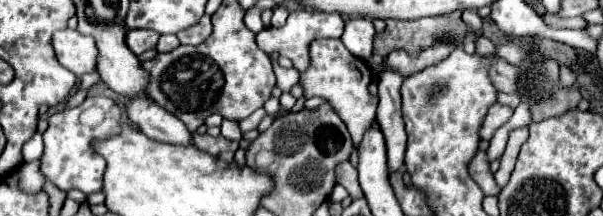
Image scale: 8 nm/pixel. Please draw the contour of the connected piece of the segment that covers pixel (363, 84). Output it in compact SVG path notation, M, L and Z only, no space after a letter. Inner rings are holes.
M316 39L310 45L310 69L306 73L300 73L300 85L304 89L304 97L322 97L326 99L334 111L340 115L340 119L346 123L352 141L354 141L354 155L350 157L350 163L356 165L356 147L364 135L364 131L372 125L376 119L376 105L378 97L368 91L368 85L372 83L372 69L366 61L354 57L344 45L342 39Z

